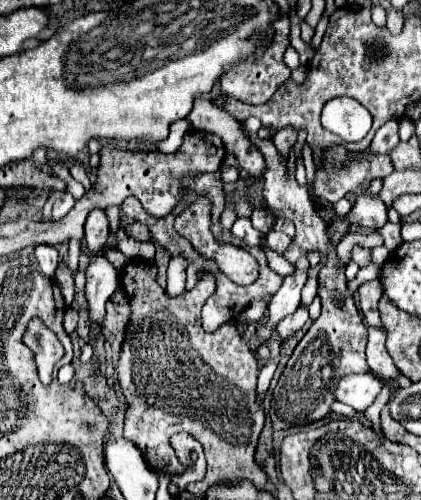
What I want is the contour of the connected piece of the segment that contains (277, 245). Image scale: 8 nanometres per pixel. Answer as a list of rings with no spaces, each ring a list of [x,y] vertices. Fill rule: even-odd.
[[[270,231],[270,233],[266,235],[266,241],[268,241],[268,245],[270,245],[274,251],[278,251],[278,253],[284,253],[284,249],[292,243],[292,239],[290,239],[286,233],[276,233],[276,231]]]

